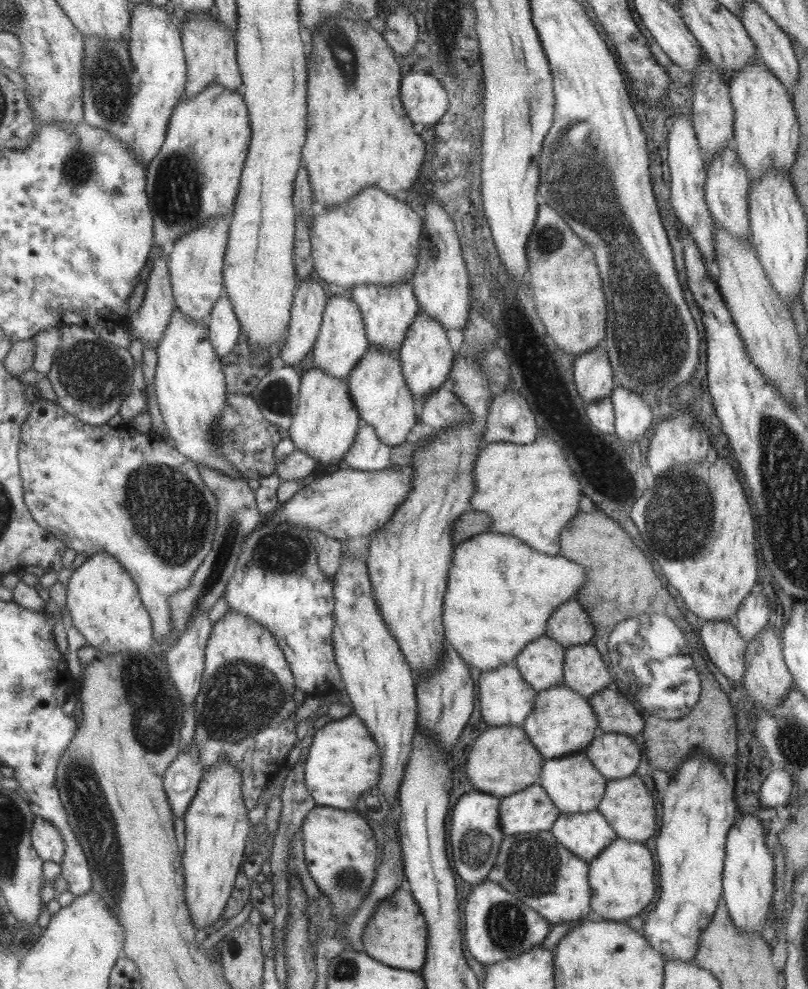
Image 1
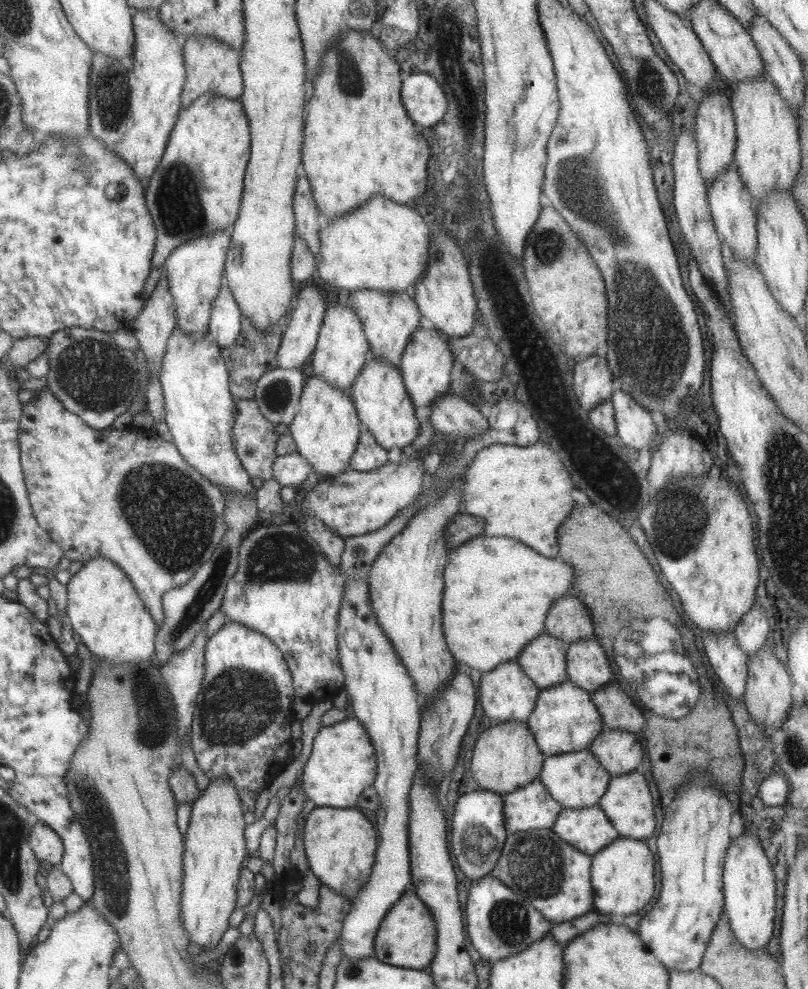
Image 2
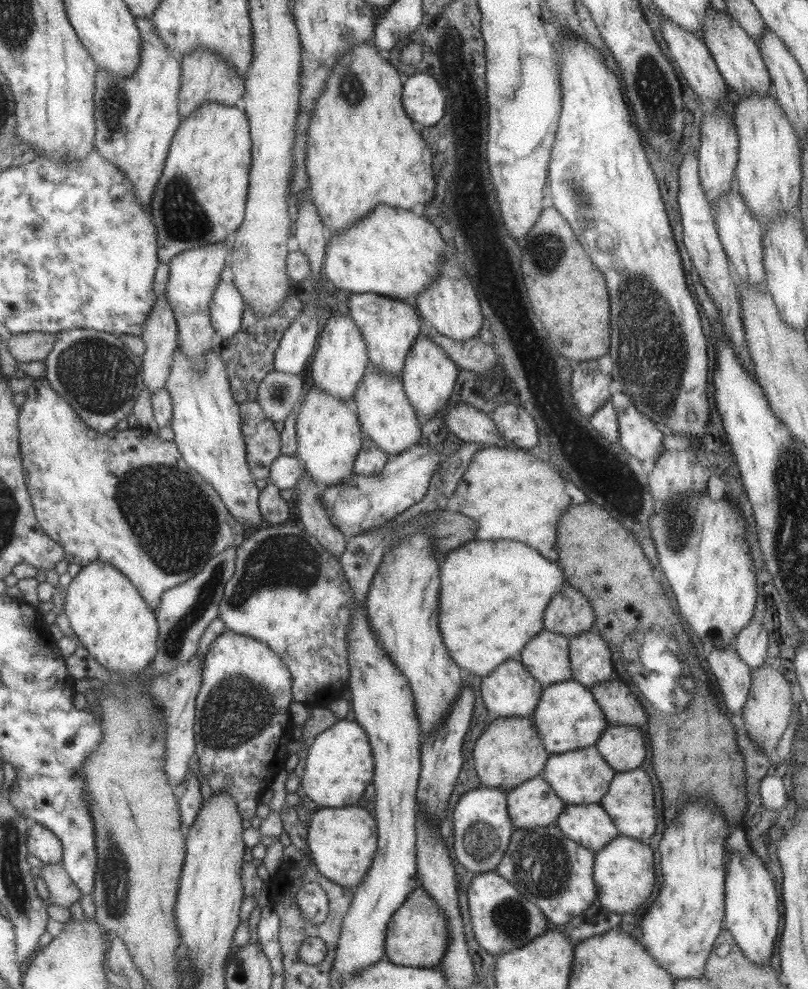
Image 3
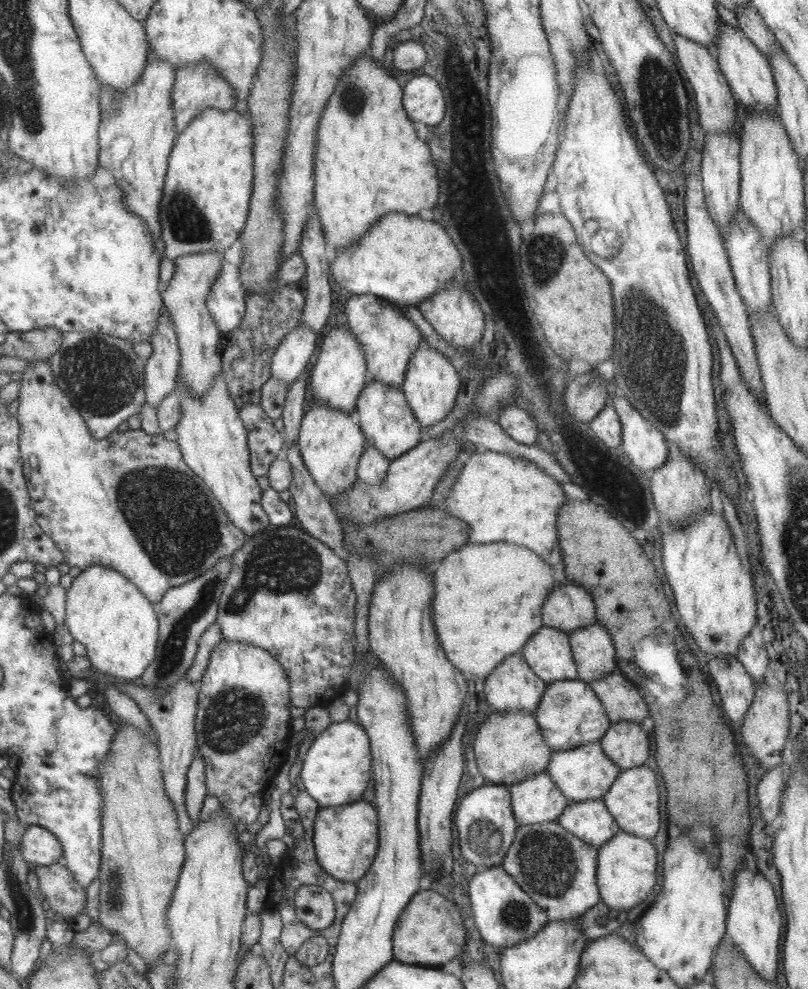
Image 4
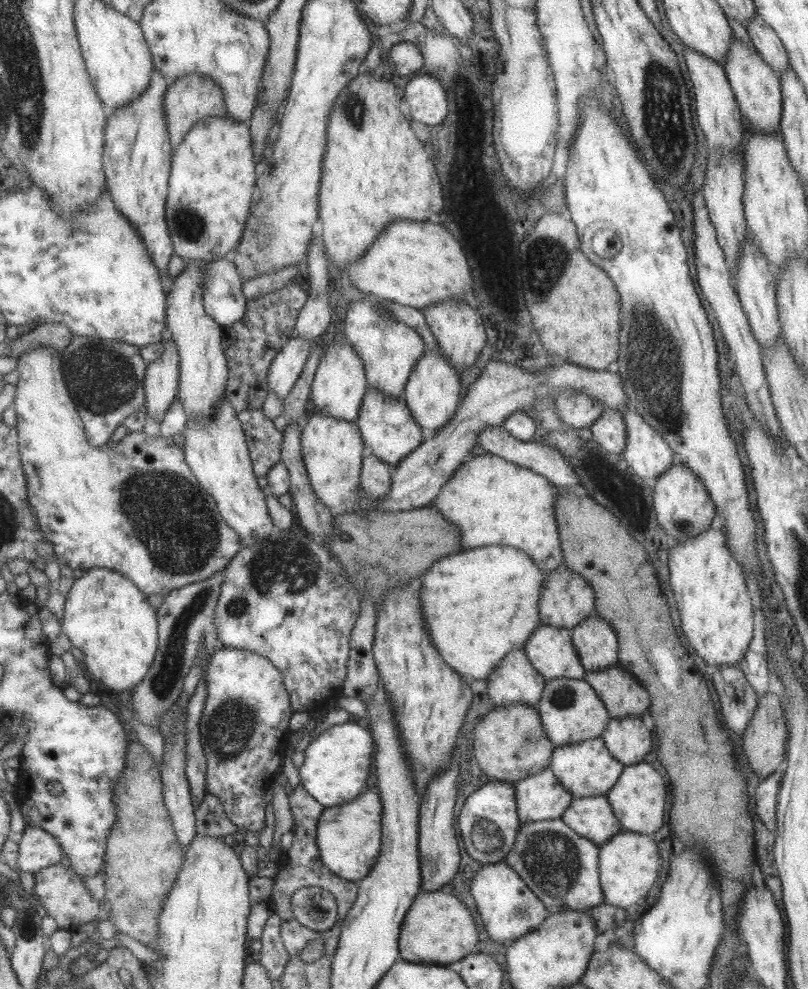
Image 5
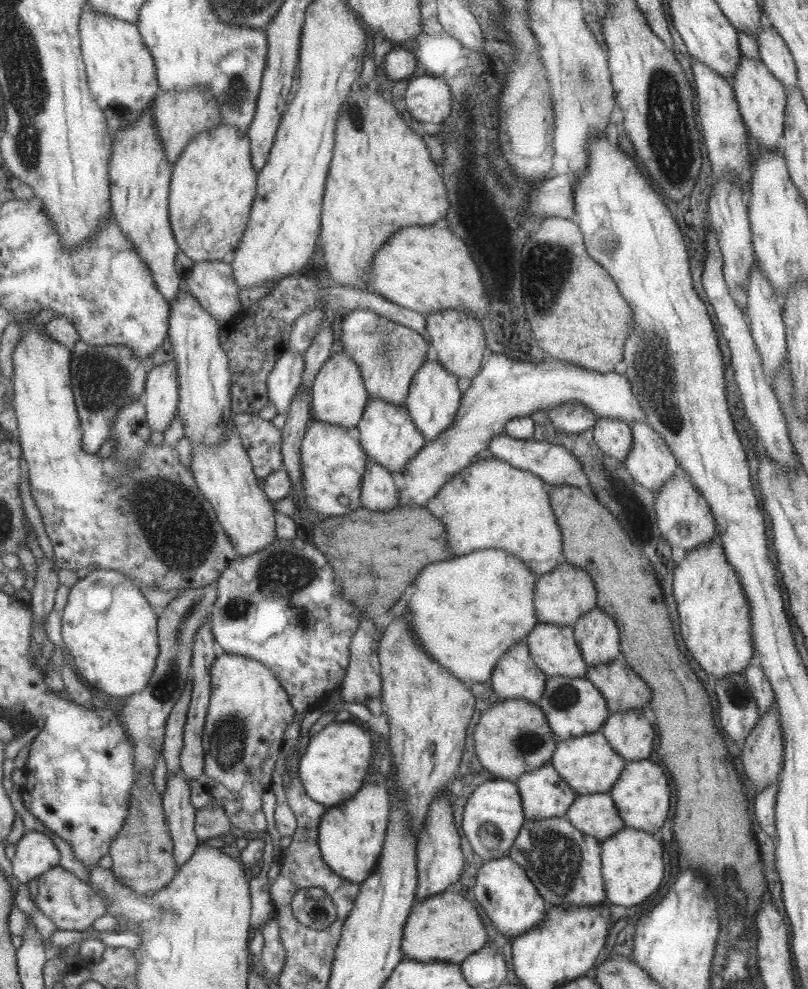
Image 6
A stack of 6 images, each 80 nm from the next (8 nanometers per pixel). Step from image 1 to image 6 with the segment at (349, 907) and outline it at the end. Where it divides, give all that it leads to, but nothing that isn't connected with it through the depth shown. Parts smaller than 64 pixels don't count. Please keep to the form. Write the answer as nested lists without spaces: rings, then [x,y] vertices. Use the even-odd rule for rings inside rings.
[[[383,769],[369,771],[363,786],[349,799],[326,807],[318,826],[318,846],[323,863],[340,878],[361,883],[371,876],[381,856],[389,816]]]

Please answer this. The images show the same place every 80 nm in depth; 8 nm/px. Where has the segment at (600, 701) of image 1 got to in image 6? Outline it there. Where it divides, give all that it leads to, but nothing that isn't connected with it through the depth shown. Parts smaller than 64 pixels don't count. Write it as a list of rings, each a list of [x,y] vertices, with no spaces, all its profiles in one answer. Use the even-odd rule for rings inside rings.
[[[622,658],[587,667],[584,677],[601,693],[610,713],[643,708],[652,697],[647,683]]]

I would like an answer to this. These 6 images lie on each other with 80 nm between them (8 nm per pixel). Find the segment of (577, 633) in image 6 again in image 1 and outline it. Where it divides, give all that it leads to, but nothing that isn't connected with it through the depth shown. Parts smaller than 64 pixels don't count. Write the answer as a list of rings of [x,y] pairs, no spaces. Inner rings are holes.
[[[590,642],[565,649],[562,684],[588,699],[614,682],[599,652]]]

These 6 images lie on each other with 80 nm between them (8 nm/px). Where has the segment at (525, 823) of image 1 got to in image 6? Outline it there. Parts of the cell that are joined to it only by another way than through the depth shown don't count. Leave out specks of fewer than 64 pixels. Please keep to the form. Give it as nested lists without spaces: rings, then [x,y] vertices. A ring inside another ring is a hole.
[[[550,762],[533,772],[523,773],[514,783],[521,797],[524,820],[563,817],[569,805],[577,798],[576,792],[573,792],[573,789],[565,784]]]

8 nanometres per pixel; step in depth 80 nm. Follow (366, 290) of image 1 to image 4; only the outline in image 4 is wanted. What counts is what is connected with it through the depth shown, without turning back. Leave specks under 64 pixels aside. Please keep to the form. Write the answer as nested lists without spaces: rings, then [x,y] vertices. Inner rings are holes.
[[[353,295],[345,302],[347,326],[362,346],[367,377],[381,384],[399,388],[405,378],[409,358],[423,342],[419,329],[402,311],[399,304],[390,303],[373,295]]]

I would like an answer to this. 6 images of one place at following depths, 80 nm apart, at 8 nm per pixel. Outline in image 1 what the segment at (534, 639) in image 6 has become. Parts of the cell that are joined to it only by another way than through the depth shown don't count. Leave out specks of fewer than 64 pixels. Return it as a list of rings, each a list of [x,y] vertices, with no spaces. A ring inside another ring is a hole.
[[[543,636],[528,642],[513,663],[521,678],[535,691],[562,685],[562,666],[565,648]]]

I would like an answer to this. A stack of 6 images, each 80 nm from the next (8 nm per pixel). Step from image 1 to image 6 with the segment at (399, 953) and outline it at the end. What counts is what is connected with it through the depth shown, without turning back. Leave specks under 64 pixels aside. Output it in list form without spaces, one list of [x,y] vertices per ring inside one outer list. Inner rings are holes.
[[[439,892],[417,902],[407,916],[400,940],[403,960],[459,964],[485,944],[485,928],[475,908],[459,892]]]

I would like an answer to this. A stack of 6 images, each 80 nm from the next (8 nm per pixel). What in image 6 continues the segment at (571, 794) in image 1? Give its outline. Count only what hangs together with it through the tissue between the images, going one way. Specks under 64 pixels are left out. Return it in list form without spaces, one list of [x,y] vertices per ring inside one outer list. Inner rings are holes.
[[[600,730],[557,741],[550,763],[577,795],[608,793],[623,770],[625,761],[609,746]]]

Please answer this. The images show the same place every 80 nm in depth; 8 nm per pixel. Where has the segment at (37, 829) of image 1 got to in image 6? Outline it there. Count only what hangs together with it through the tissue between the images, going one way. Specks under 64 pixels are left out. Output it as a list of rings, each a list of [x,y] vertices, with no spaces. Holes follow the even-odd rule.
[[[31,830],[23,833],[15,844],[15,854],[11,860],[11,873],[15,883],[27,885],[43,872],[59,865],[59,852],[49,836]]]

